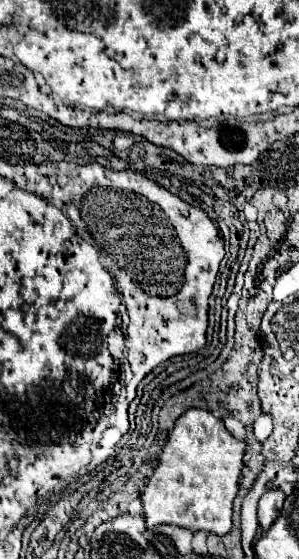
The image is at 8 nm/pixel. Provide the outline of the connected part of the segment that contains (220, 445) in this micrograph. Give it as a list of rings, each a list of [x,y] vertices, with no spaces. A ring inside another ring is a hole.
[[[188,410],[176,420],[168,442],[160,454],[158,466],[146,484],[140,500],[148,528],[172,524],[192,532],[206,530],[226,534],[232,528],[232,502],[238,494],[242,456],[246,442],[232,436],[224,422],[208,410]]]

